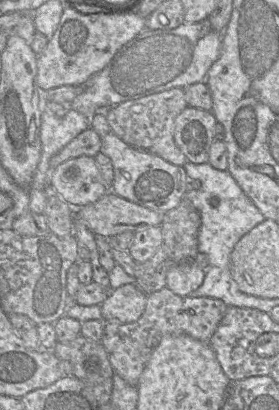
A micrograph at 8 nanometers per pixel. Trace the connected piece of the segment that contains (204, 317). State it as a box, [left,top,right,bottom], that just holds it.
[102,287,228,386]

